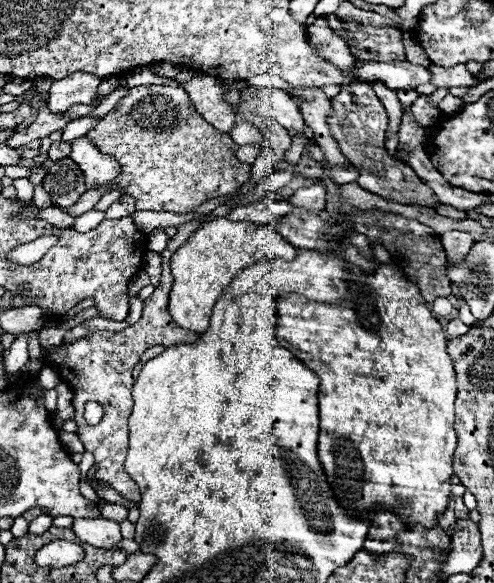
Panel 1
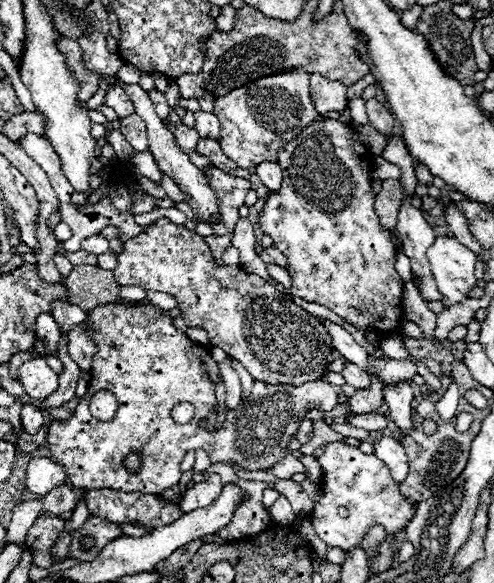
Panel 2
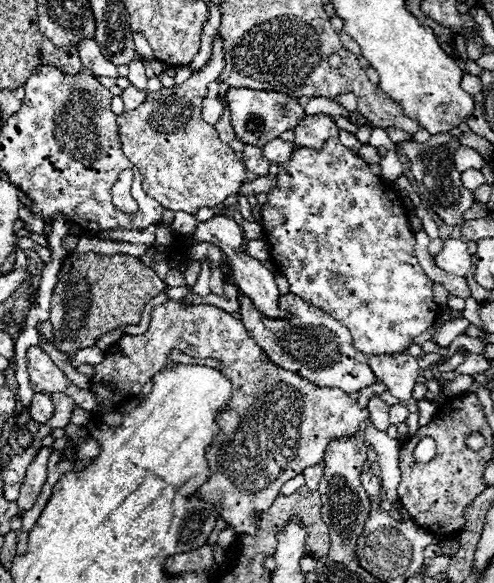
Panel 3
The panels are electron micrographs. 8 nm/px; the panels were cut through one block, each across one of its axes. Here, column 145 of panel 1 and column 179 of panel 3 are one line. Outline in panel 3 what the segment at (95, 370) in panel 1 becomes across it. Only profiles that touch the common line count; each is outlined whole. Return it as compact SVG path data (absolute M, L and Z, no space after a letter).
M168 300L166 304L156 306L150 328L144 334L136 334L136 336L124 334L116 344L112 344L106 350L104 360L94 366L94 376L90 378L90 390L94 392L100 406L98 412L110 414L128 398L138 396L142 386L148 380L152 380L158 372L162 372L162 368L166 368L168 364L166 358L170 356L172 350L180 350L182 354L200 358L200 360L212 358L222 362L220 374L232 382L232 396L230 396L228 410L216 416L218 434L212 446L206 448L210 478L206 484L202 484L196 490L196 496L212 504L218 510L218 514L226 522L230 522L238 534L254 534L256 532L254 512L270 508L270 504L280 494L280 488L284 482L302 474L304 468L320 464L324 448L332 438L354 434L358 424L364 418L368 418L368 412L362 410L358 402L352 400L340 388L318 388L312 382L270 364L268 356L262 352L262 348L258 348L258 344L254 344L254 340L248 336L244 324L238 318L230 316L218 306L200 304L200 306L184 308L182 300L178 302Z

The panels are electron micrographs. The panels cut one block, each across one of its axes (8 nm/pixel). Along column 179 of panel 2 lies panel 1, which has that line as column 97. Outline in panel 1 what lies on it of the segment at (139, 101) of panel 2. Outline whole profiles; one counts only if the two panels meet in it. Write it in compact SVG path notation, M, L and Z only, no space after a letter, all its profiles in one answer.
M82 136L72 140L70 144L72 144L70 160L74 160L82 168L88 190L110 184L110 180L118 176L120 164L114 160L114 156L100 152L90 138Z

